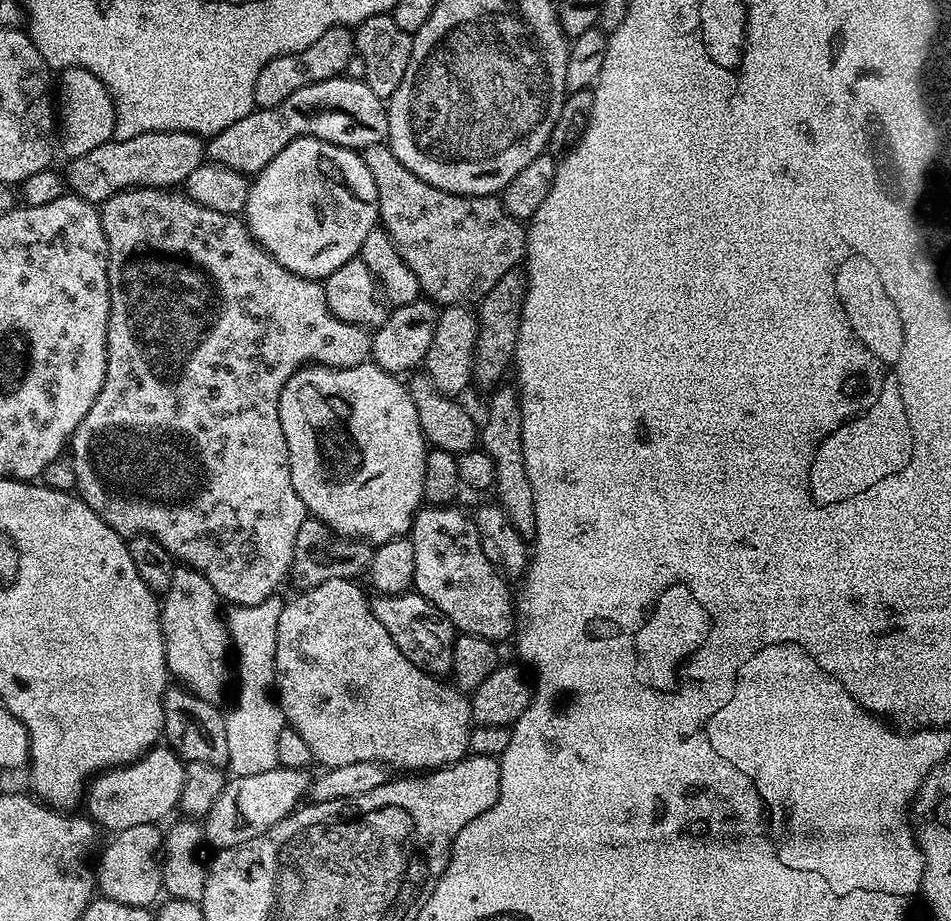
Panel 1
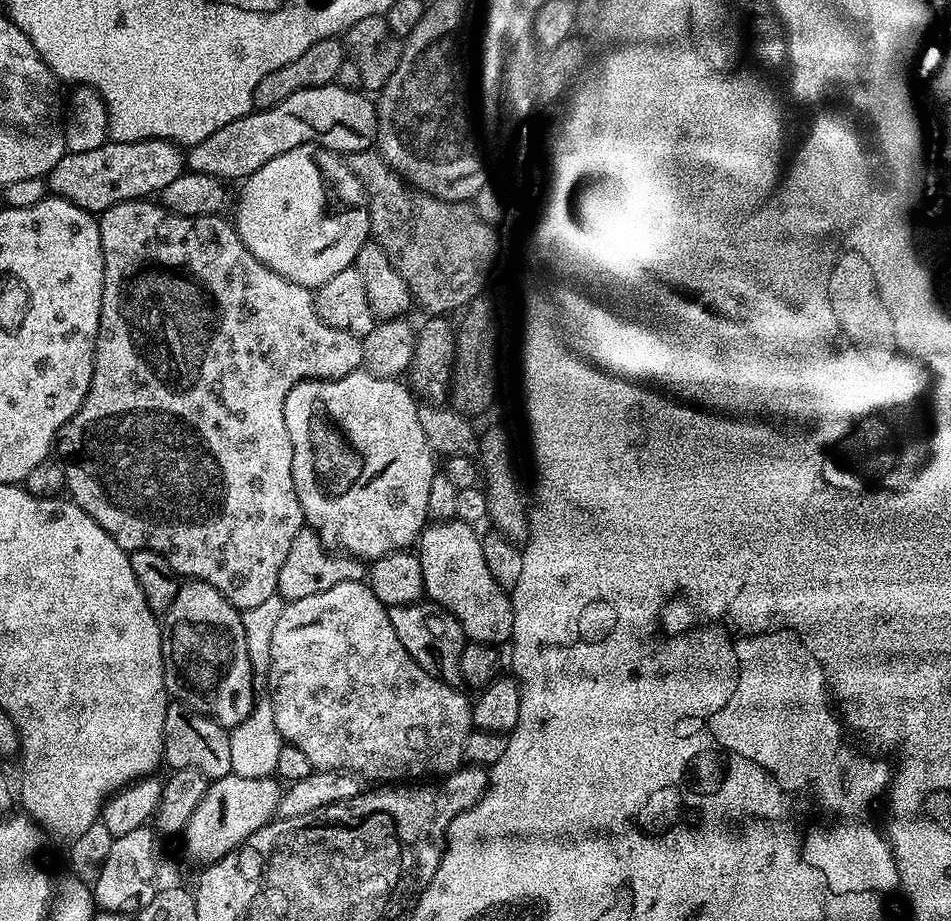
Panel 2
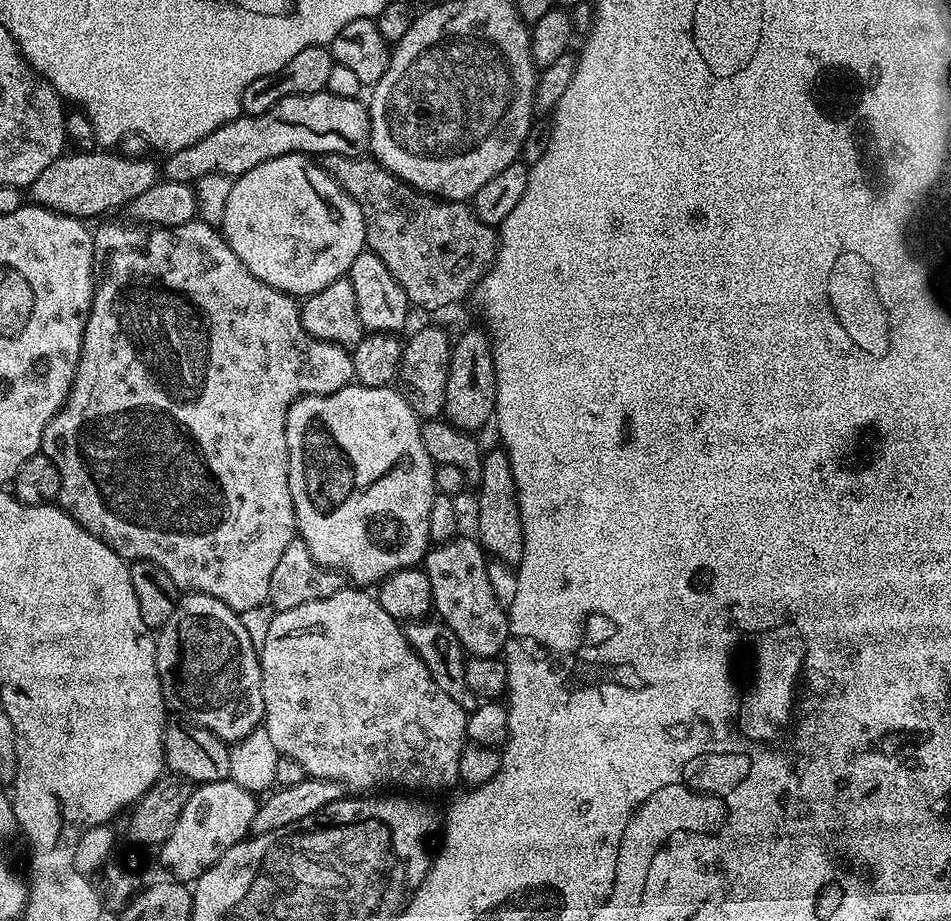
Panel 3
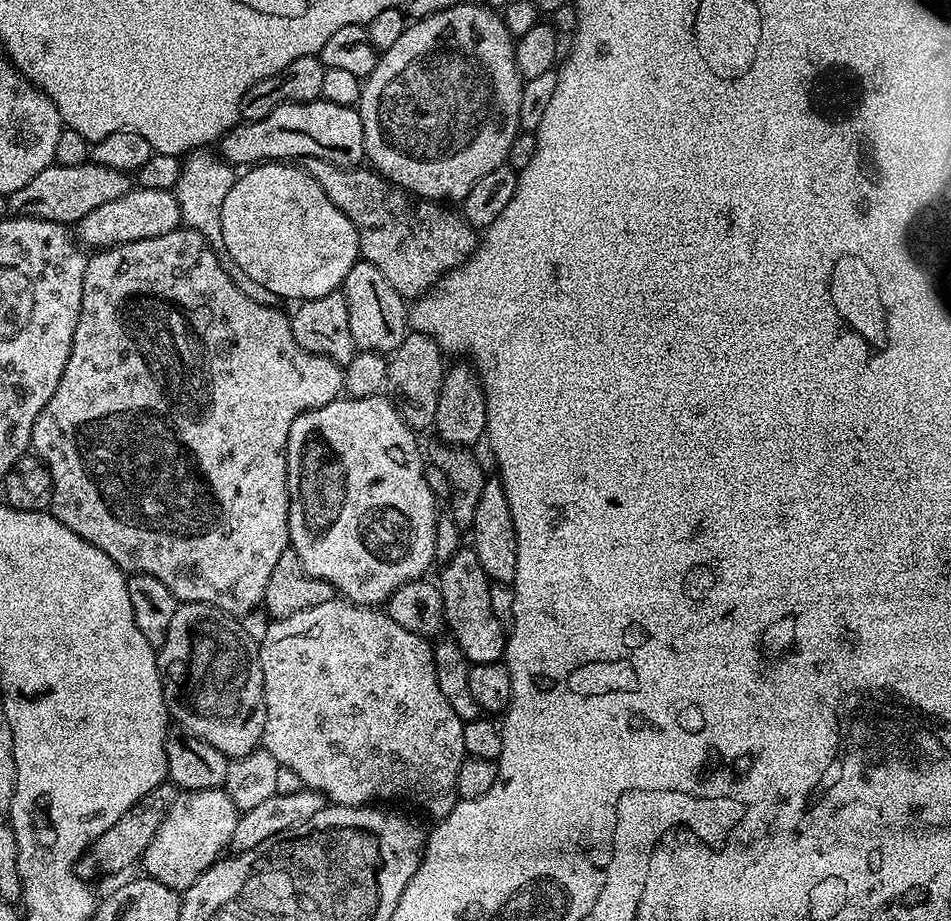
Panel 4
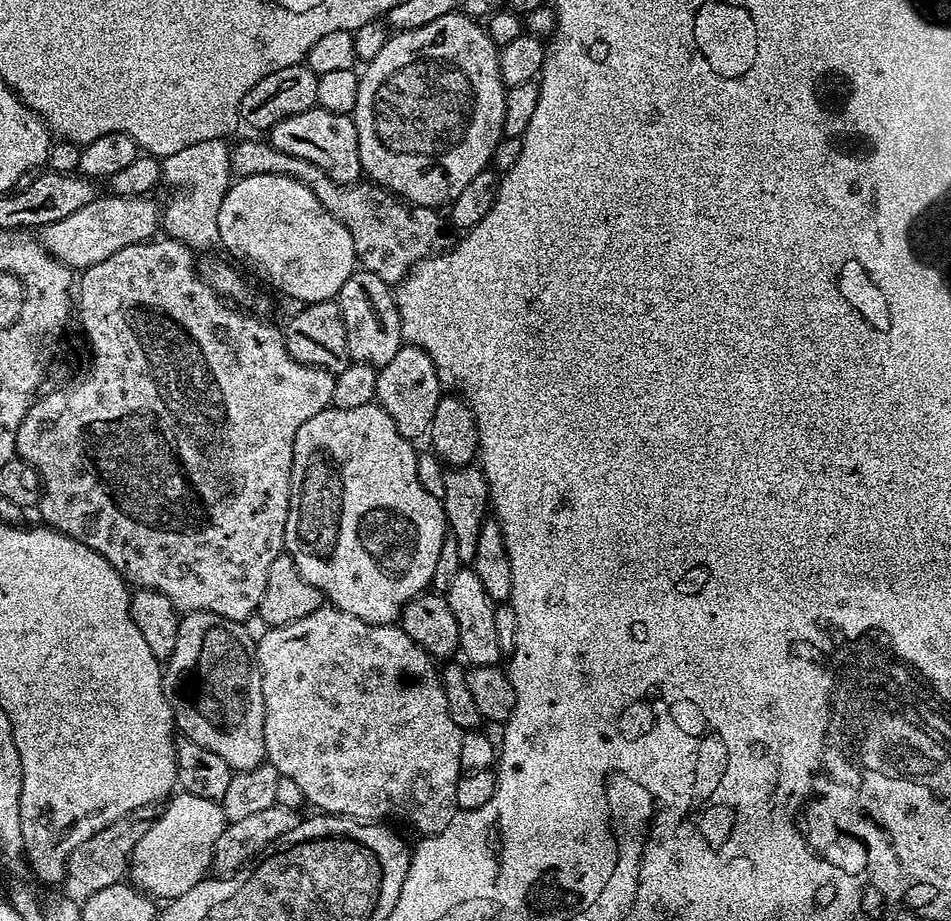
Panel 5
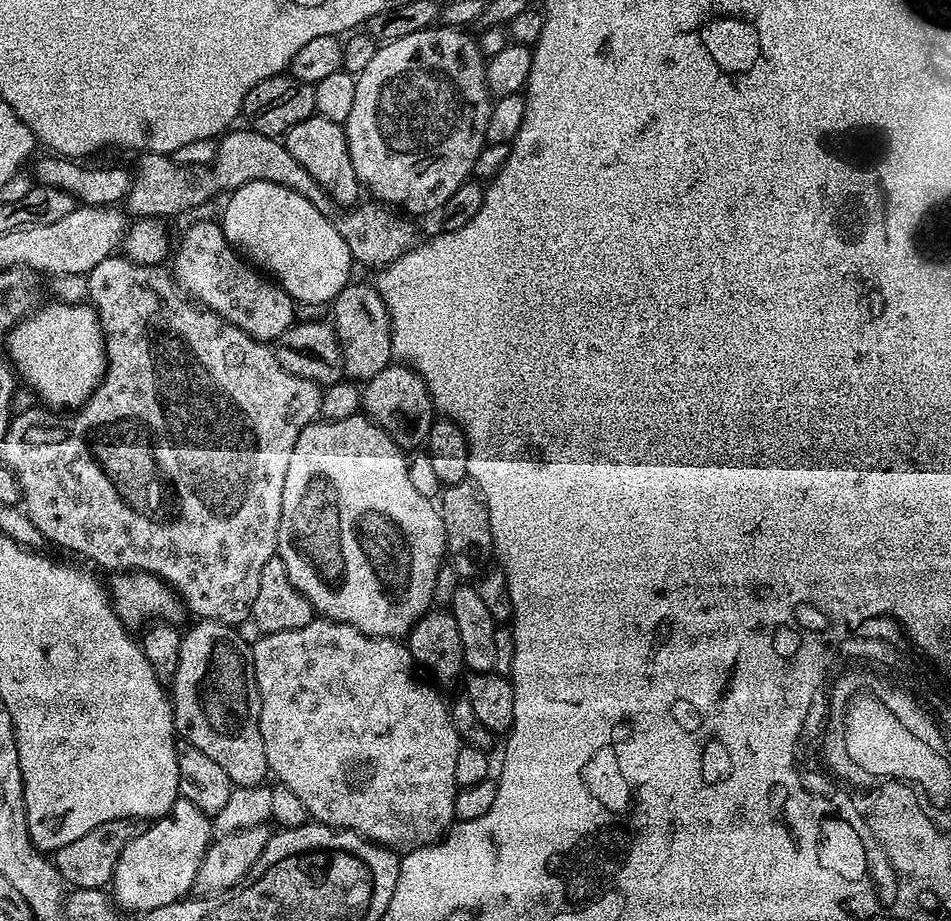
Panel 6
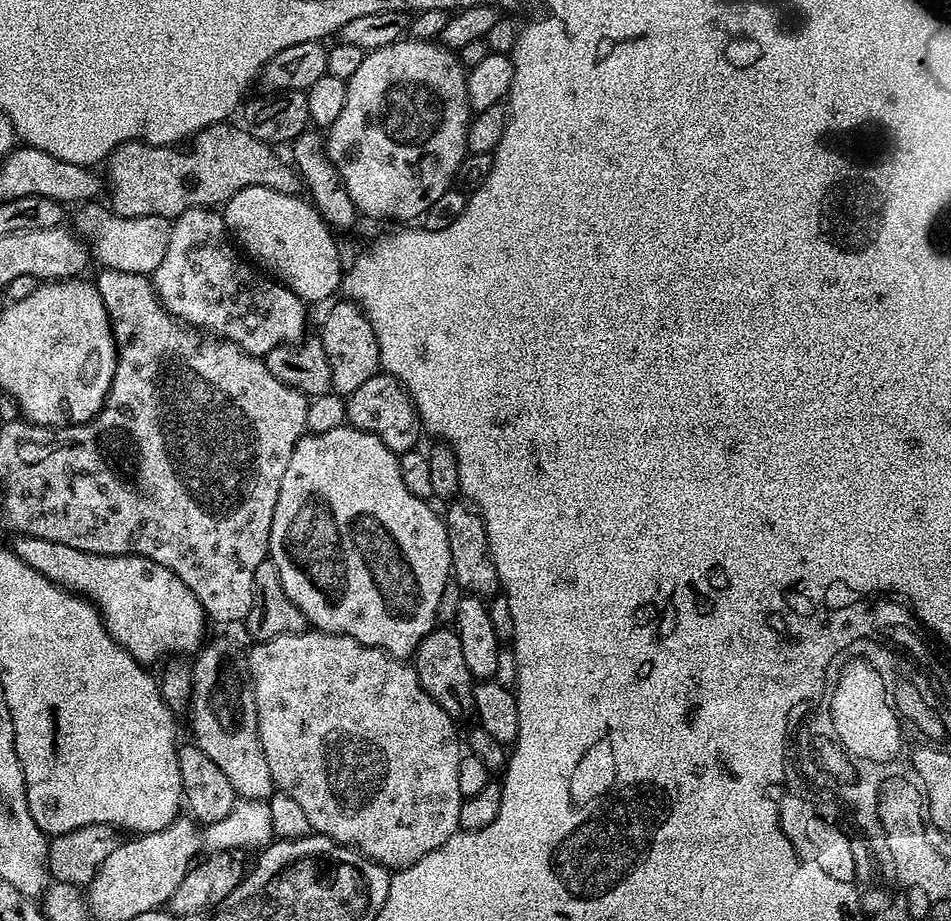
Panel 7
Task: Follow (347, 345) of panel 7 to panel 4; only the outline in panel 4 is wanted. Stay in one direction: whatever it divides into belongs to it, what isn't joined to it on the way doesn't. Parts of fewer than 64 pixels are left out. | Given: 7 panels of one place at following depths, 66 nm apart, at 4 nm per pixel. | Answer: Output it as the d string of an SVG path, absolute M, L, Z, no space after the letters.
M362 258L357 259L350 274L346 274L342 291L350 314L350 334L359 351L391 354L403 346L404 338L410 331L410 308L398 290L386 282L378 266Z

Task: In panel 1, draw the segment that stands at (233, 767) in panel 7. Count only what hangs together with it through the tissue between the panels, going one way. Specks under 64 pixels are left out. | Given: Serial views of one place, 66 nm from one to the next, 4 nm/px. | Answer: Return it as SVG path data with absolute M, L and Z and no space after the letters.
M187 566L177 567L172 579L172 589L163 593L162 607L160 609L160 621L162 622L162 634L164 635L164 649L166 650L166 662L168 671L173 677L176 676L181 685L193 692L203 700L220 702L224 691L229 688L234 680L234 645L232 637L228 635L228 621L225 613L220 612L222 601L216 595L214 586L210 586L207 575L196 572Z

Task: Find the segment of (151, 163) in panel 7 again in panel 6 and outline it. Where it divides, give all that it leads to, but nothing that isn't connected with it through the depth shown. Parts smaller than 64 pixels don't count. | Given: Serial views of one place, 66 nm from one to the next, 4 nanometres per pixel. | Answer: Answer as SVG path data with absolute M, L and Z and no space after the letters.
M247 126L240 127L219 137L215 160L207 166L178 164L172 160L171 155L163 152L143 153L136 168L134 167L132 185L126 199L126 206L129 208L127 211L136 218L180 216L183 212L206 203L219 192L231 194L235 188L246 186L246 182L274 182L278 186L286 186L294 190L294 194L302 194L306 202L318 206L323 216L331 217L332 211L337 211L338 205L310 176L306 166L302 166L302 162L298 162L298 158L294 158L294 154L286 150L283 139L258 134Z

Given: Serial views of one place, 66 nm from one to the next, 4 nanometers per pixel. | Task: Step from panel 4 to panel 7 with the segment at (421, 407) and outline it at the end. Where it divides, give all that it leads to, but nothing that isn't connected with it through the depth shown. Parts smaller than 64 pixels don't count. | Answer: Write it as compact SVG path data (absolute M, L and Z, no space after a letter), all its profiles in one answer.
M377 374L351 392L346 398L346 414L351 427L374 434L391 452L397 454L413 451L422 437L422 425L415 402L408 391L387 374Z

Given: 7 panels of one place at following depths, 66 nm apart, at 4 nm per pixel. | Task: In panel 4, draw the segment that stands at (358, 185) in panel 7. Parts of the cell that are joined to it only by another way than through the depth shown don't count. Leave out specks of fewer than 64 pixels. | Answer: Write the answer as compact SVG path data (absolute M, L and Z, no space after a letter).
M470 2L466 6L450 6L450 10L438 10L438 14L430 14L426 18L409 23L404 29L402 38L390 46L390 50L379 53L376 65L371 74L363 81L360 89L360 103L358 111L362 118L364 131L364 154L367 163L381 176L386 177L392 184L397 184L405 192L422 200L437 202L452 202L448 200L463 201L466 194L470 194L470 186L490 174L490 170L498 170L498 166L506 163L510 154L510 146L520 130L520 106L522 104L522 90L524 80L516 65L516 46L514 35L504 25L499 11L490 8L486 3Z

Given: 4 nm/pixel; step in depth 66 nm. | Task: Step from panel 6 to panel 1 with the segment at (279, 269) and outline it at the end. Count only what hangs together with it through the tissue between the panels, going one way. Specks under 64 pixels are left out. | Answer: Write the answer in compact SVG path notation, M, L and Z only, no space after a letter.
M299 136L274 157L261 172L255 173L248 188L246 206L242 219L250 234L261 248L277 260L286 270L308 280L323 281L325 276L334 274L338 266L357 259L362 241L380 219L380 191L366 166L363 155L357 149L343 148L313 136Z

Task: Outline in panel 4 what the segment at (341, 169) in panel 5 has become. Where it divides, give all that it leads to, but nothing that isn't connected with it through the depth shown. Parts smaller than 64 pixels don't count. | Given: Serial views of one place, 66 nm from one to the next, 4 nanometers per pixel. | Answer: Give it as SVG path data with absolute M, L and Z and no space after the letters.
M323 98L301 104L283 104L266 114L266 118L241 122L220 137L219 148L223 161L231 166L288 162L301 156L313 156L343 168L354 168L365 159L364 131L359 111Z

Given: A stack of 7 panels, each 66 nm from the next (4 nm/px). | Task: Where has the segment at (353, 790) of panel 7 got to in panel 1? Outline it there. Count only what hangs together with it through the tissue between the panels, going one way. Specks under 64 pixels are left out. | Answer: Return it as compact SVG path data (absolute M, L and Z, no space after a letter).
M331 580L314 588L301 591L301 596L296 596L285 603L282 614L278 618L278 642L276 643L276 683L274 695L283 712L287 727L298 730L302 738L310 745L310 754L317 765L325 769L337 768L338 766L350 766L350 762L359 760L373 760L387 766L389 769L405 768L408 774L423 774L429 770L449 768L454 762L464 759L469 755L468 739L474 727L472 718L472 706L469 697L457 690L451 683L443 679L431 676L429 672L423 672L398 646L394 646L394 638L386 634L386 626L378 622L378 618L372 613L369 597L364 597L359 583L350 580Z

